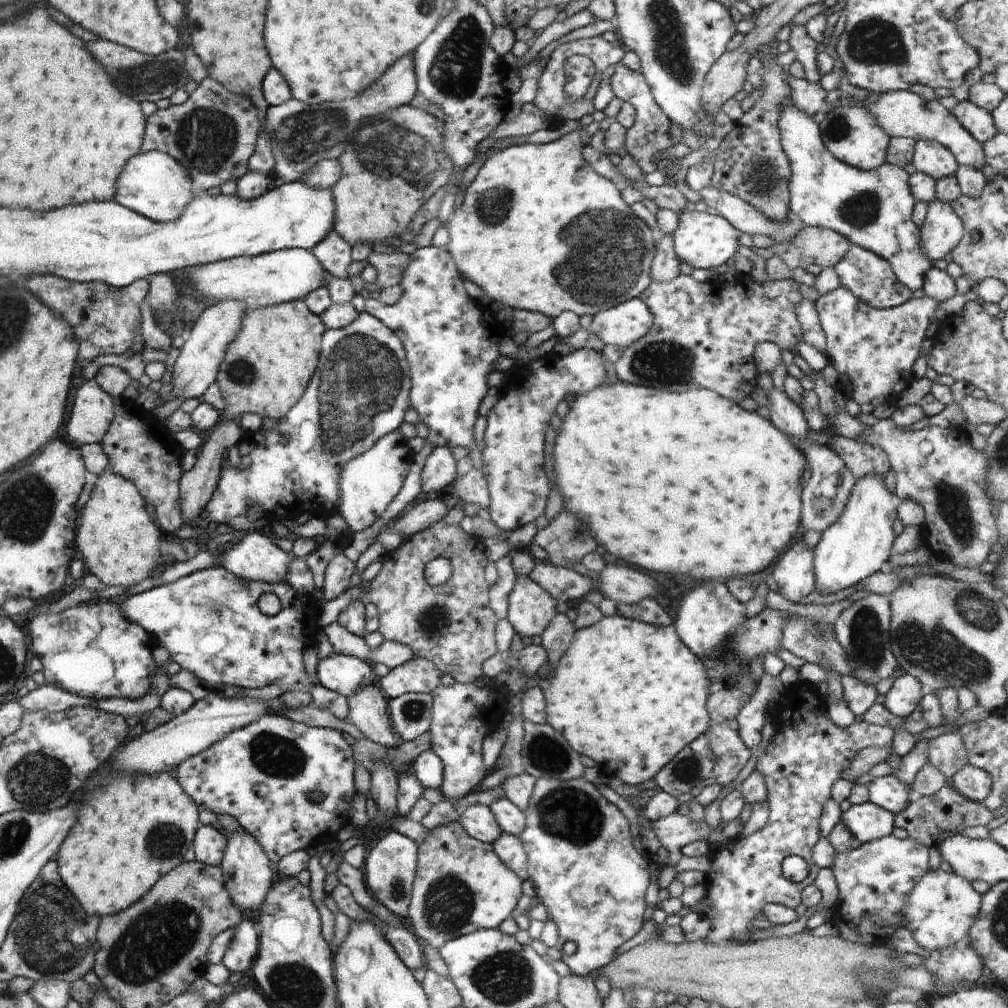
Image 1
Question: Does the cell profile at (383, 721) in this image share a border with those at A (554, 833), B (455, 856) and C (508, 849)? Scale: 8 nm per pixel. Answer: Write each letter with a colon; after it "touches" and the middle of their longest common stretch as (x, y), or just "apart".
A: apart
B: apart
C: apart

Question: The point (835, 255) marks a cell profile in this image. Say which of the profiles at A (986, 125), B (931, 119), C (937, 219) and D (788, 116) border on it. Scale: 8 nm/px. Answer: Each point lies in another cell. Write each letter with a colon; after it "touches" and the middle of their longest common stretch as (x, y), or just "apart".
A: apart
B: apart
C: apart
D: touches (829, 229)

